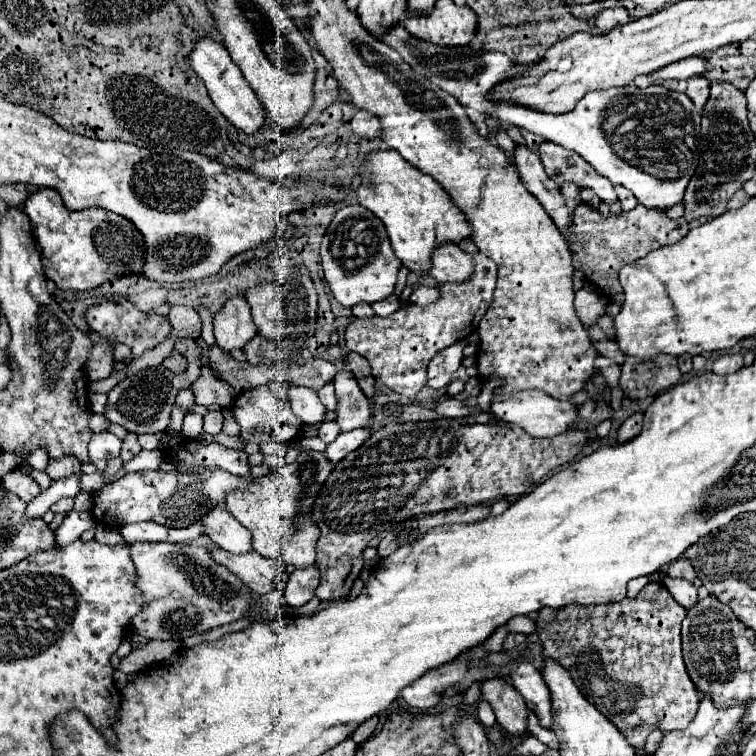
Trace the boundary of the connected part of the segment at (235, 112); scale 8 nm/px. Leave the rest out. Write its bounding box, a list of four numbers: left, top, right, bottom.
[190,38,264,134]

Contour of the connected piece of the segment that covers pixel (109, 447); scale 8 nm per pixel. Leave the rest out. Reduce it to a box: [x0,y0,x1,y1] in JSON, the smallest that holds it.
[88,432,122,460]

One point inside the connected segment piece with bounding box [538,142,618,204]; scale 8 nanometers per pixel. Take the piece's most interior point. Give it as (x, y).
(561, 165)

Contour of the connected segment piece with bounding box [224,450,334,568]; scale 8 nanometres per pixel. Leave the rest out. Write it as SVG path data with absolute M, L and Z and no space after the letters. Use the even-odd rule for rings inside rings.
M302 450L294 464L284 464L264 478L254 478L248 488L228 492L224 506L244 528L252 532L252 548L258 554L266 558L278 558L296 568L306 568L314 564L314 546L320 538L318 526L312 520L314 500L318 498L318 492L332 468L334 464L324 452Z

